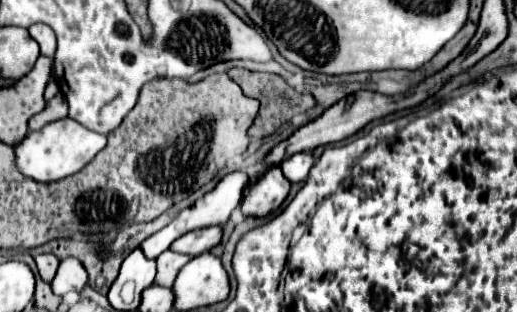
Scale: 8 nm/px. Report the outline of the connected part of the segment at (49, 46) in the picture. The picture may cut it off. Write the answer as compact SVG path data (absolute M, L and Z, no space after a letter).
M45 23L31 25L29 35L39 43L41 55L45 55L49 59L55 57L55 33L53 33L53 29L49 29L49 25L45 25Z

